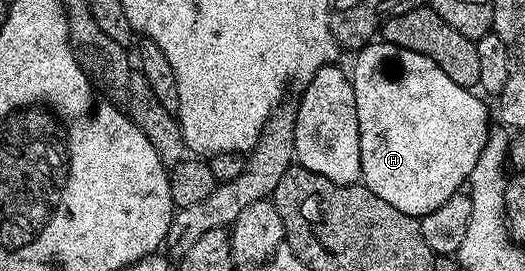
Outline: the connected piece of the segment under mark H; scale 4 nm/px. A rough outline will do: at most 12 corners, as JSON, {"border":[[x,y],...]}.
{"border":[[372,41],[349,74],[361,182],[416,217],[460,194],[487,107]]}

